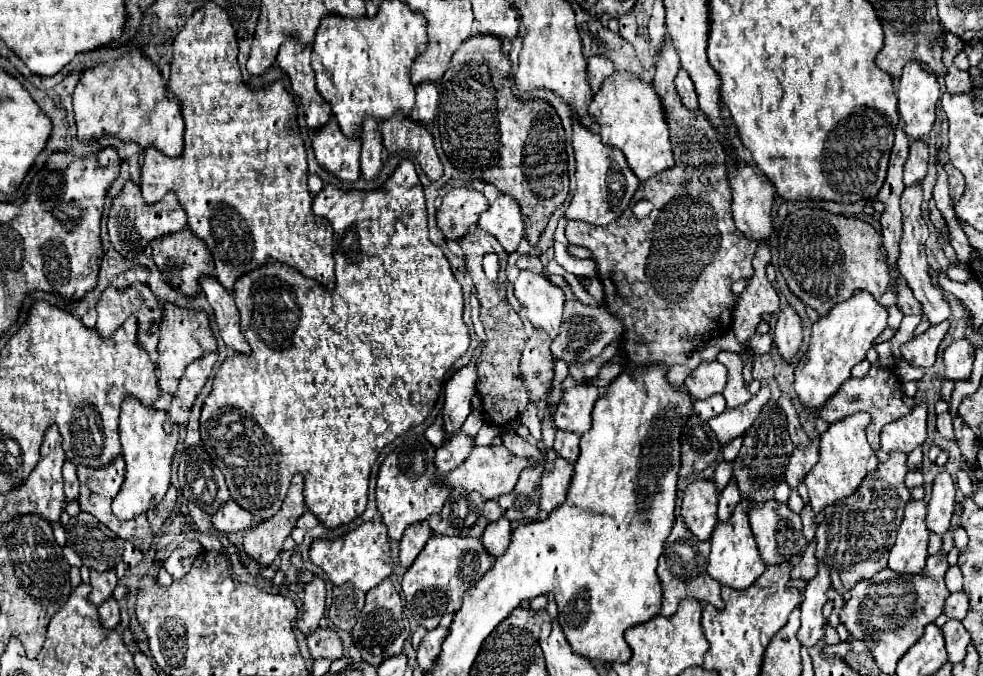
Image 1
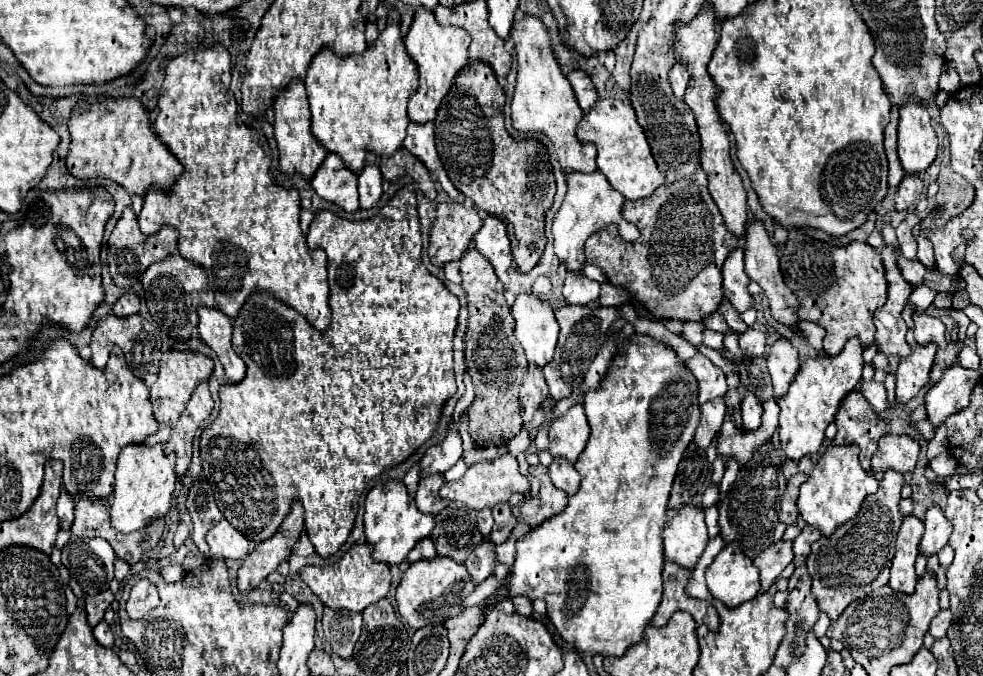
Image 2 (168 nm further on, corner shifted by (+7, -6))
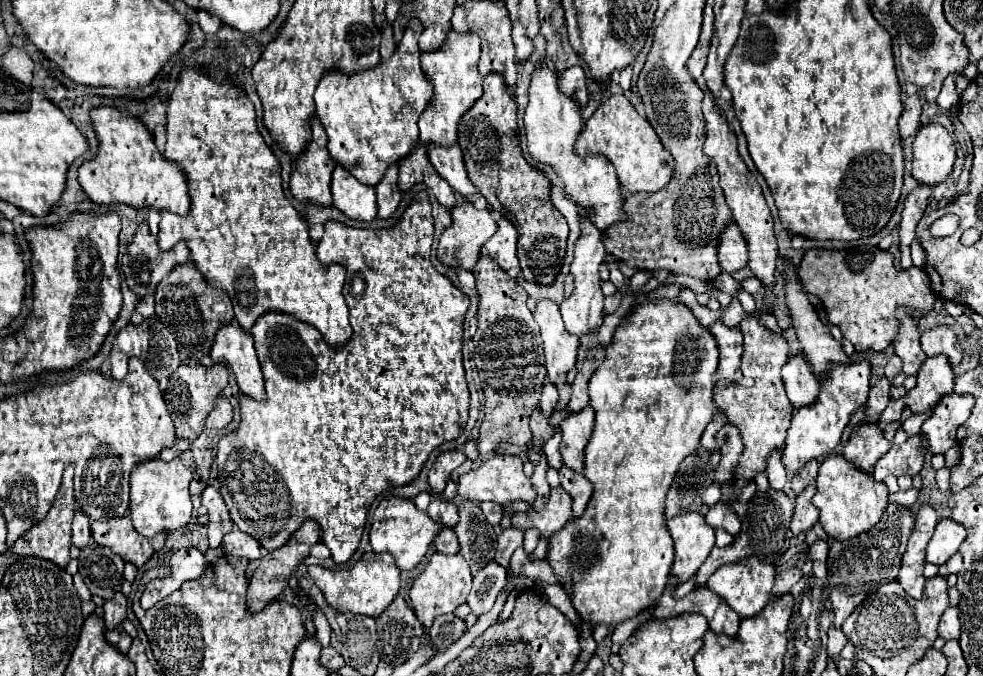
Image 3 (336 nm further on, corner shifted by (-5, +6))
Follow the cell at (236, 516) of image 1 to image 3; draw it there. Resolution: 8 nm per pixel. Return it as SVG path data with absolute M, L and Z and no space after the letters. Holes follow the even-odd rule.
M241 530L227 532L223 536L221 548L229 556L239 556L239 558L249 558L249 560L257 560L261 556L259 542Z

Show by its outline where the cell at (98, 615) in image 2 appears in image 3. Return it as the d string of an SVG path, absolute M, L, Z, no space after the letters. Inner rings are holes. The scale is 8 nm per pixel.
M115 594L115 598L105 600L103 614L105 614L105 624L109 630L119 626L127 614L127 598L123 594Z

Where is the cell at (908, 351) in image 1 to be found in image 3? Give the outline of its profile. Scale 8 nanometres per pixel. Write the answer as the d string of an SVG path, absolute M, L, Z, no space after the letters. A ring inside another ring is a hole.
M929 356L919 368L917 386L905 394L905 404L913 414L927 412L949 392L953 392L953 368L949 356Z

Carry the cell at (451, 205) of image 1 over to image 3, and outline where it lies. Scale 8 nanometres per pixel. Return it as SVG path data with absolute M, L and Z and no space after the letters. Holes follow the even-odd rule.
M463 200L459 204L453 206L451 210L451 226L445 228L445 232L441 234L439 238L439 246L437 246L437 258L447 264L447 266L463 266L467 270L473 270L477 258L479 258L479 252L481 252L481 246L493 236L493 232L497 230L497 222L493 220L491 216L491 210L489 208L483 208L483 210L477 210L469 200Z

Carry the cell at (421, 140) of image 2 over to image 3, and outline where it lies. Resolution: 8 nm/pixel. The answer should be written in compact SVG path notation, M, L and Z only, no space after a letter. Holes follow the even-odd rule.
M429 144L427 156L435 166L435 170L441 174L441 178L445 178L455 192L459 192L461 196L471 196L477 192L477 188L467 178L461 148L457 144L451 144L451 146Z

